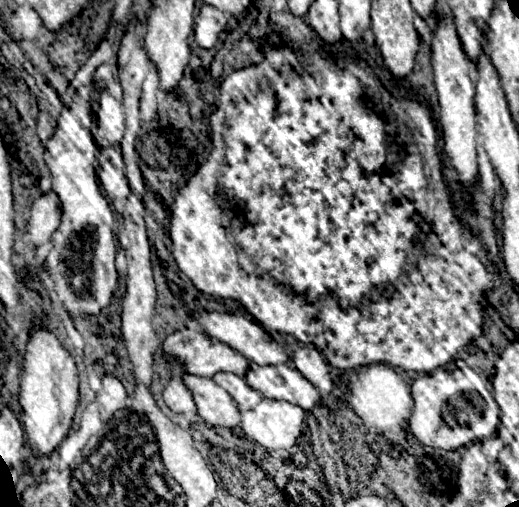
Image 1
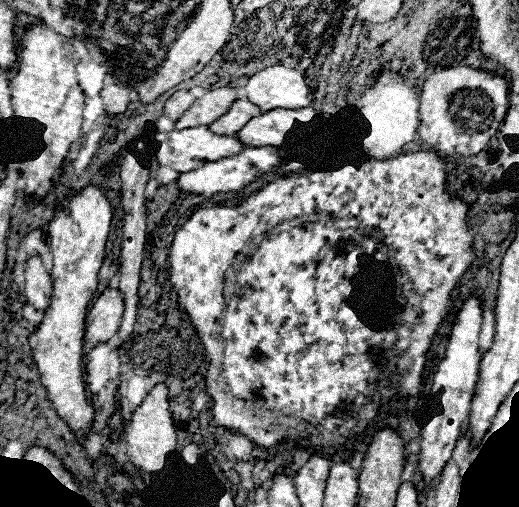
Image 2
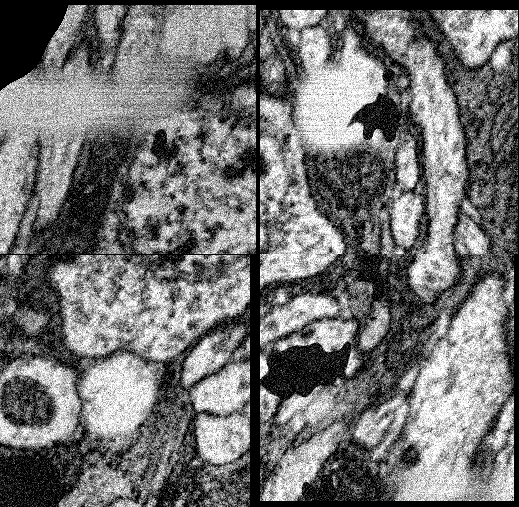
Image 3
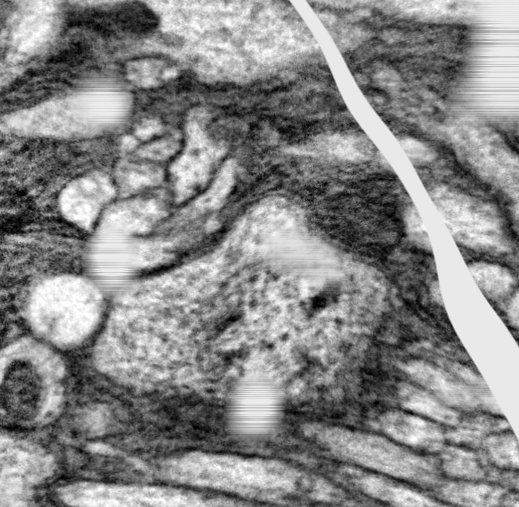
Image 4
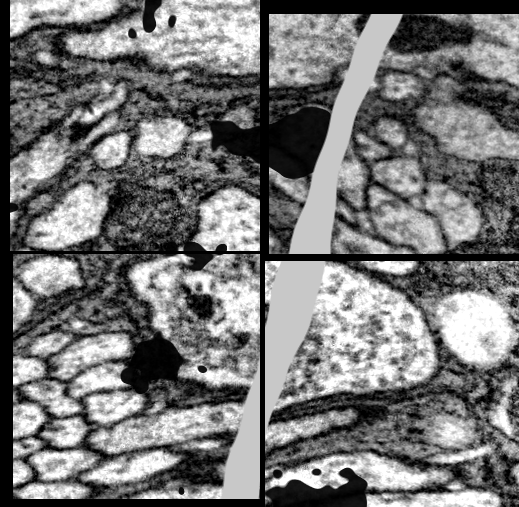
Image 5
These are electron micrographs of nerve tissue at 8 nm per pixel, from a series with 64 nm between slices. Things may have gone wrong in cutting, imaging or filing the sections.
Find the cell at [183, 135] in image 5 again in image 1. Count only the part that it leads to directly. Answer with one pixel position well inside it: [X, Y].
[113, 177]

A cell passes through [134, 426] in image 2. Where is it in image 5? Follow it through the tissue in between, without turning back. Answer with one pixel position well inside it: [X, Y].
[78, 217]

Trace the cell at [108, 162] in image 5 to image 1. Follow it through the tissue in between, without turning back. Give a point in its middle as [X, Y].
[112, 126]

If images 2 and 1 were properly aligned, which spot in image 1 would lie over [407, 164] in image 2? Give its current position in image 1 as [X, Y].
[403, 356]

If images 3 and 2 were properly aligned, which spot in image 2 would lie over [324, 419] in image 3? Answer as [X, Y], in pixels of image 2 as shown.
[168, 95]

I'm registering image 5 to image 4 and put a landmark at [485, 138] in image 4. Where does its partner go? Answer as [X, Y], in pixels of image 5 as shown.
[36, 143]

